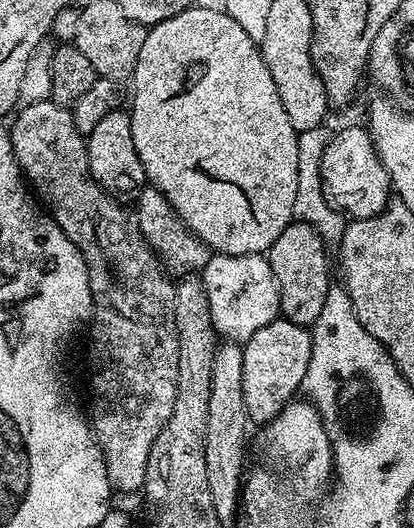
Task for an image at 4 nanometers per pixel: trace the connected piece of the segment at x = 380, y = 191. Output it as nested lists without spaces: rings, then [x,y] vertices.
[[[364,125],[345,126],[338,134],[334,133],[330,137],[321,157],[321,187],[327,204],[353,220],[375,216],[379,212],[383,212],[383,208],[391,201],[389,174],[383,168],[377,150],[373,146],[373,140]]]

